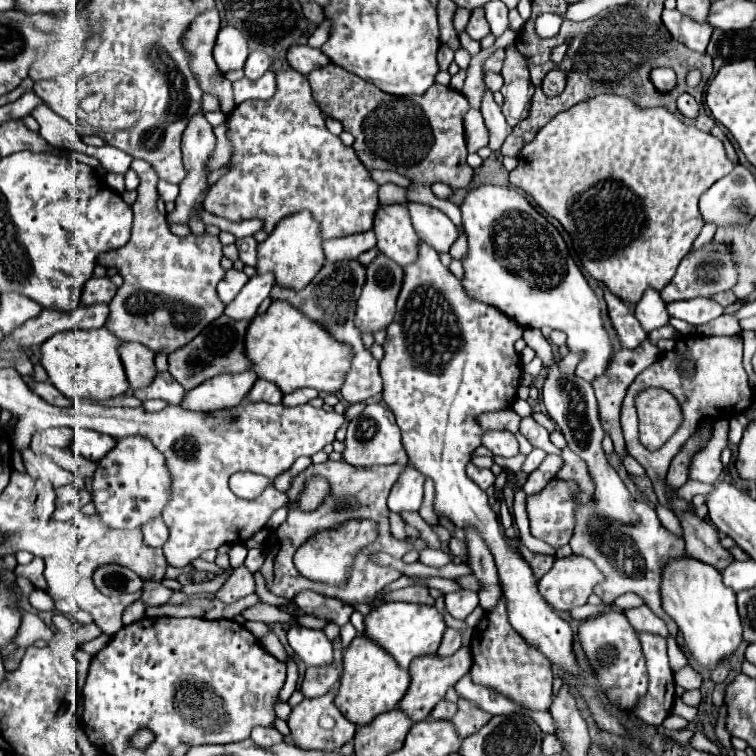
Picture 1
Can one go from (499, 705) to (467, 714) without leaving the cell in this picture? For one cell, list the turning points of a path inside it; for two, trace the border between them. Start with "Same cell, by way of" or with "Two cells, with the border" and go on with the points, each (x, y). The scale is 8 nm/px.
Two cells, with the border (460, 698), (463, 698), (464, 700), (471, 702), (474, 706), (480, 708), (480, 710), (485, 710), (488, 714), (491, 714), (492, 716)

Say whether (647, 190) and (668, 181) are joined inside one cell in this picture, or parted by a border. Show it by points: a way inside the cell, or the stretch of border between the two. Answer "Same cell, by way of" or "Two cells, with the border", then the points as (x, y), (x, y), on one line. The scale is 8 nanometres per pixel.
Same cell, by way of (658, 186)

